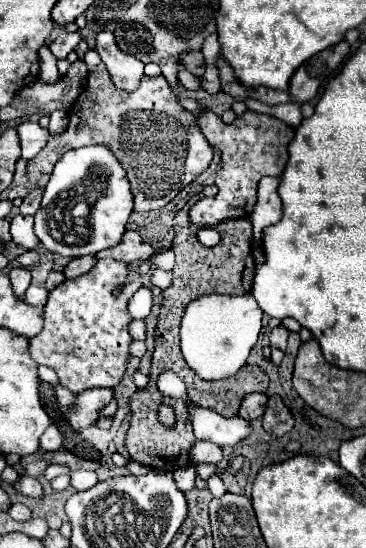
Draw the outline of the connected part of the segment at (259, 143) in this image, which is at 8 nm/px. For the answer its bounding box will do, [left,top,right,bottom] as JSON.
[190,109,294,227]

